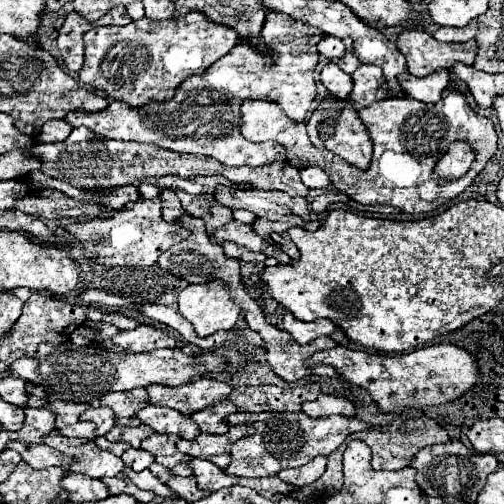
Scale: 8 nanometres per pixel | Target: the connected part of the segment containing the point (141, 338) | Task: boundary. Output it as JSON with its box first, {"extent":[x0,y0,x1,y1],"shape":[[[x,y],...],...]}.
{"extent":[115,325,175,353],"shape":[[[139,325],[133,331],[117,333],[115,345],[127,353],[145,353],[161,347],[175,347],[175,339],[153,325]]]}

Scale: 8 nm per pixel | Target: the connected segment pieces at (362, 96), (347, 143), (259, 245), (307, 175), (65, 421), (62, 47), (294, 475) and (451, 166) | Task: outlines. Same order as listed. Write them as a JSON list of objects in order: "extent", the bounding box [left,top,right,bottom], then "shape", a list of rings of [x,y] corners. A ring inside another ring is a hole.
[{"extent":[343,65,389,109],"shape":[[[361,65],[353,73],[353,91],[351,97],[343,99],[343,107],[353,107],[353,109],[363,109],[375,101],[387,99],[389,89],[383,81],[383,71],[375,65]]]},{"extent":[323,109,373,169],"shape":[[[353,109],[339,111],[339,115],[333,119],[333,137],[323,139],[323,143],[329,151],[349,161],[351,165],[367,169],[367,165],[371,163],[373,145],[367,129],[363,129],[363,121],[359,121],[359,117],[355,115],[357,113],[353,113]]]},{"extent":[211,220,291,263],"shape":[[[237,220],[219,227],[213,235],[211,235],[211,243],[221,243],[221,241],[231,241],[237,243],[241,247],[247,247],[249,251],[255,253],[265,253],[267,257],[275,257],[279,263],[291,263],[291,259],[287,255],[279,255],[275,253],[275,249],[271,249],[271,245],[267,245],[267,241],[263,241],[257,233],[255,233],[250,224],[245,224]]]},{"extent":[299,167,331,189],"shape":[[[303,167],[303,169],[299,169],[299,175],[309,189],[323,189],[331,183],[329,177],[319,167]]]},{"extent":[47,401,89,429],"shape":[[[49,401],[47,409],[57,413],[55,427],[61,429],[63,425],[71,425],[79,419],[79,415],[89,407],[89,403],[75,403],[75,401]]]},{"extent":[57,11,85,71],"shape":[[[71,11],[65,17],[65,23],[57,37],[57,47],[69,71],[79,71],[83,67],[83,39],[81,39],[83,33],[85,33],[85,19],[79,13]]]},{"extent":[279,455,327,487],"shape":[[[319,455],[303,467],[281,471],[279,479],[287,481],[289,485],[295,485],[295,487],[305,487],[305,485],[311,485],[313,481],[317,481],[325,473],[325,465],[327,465],[327,457]]]},{"extent":[435,141,475,181],"shape":[[[455,141],[451,143],[449,151],[441,157],[441,161],[435,167],[435,173],[447,181],[463,177],[467,173],[467,169],[471,167],[475,155],[471,151],[471,145],[465,141]]]}]

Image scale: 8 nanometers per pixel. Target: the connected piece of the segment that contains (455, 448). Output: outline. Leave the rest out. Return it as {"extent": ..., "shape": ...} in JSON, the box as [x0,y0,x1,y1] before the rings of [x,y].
{"extent":[411,441,499,503],"shape":[[[447,441],[431,447],[423,447],[411,461],[411,467],[417,469],[417,485],[431,497],[441,497],[447,503],[467,501],[475,503],[479,491],[485,485],[485,479],[499,465],[493,453],[475,453],[467,449],[461,441]]]}

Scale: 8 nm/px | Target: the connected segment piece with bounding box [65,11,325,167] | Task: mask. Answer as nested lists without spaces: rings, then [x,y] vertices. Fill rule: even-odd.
[[[269,11],[261,31],[265,43],[273,47],[273,53],[257,53],[251,45],[235,45],[231,53],[221,57],[205,71],[205,75],[183,81],[175,99],[167,103],[155,103],[141,109],[131,109],[123,101],[113,101],[99,113],[69,113],[65,121],[71,127],[85,125],[93,133],[105,139],[123,139],[151,143],[161,149],[177,153],[207,155],[229,167],[259,167],[273,161],[285,161],[285,149],[279,143],[251,143],[239,131],[239,105],[245,99],[265,99],[281,105],[283,113],[291,121],[305,121],[305,113],[315,99],[313,73],[317,67],[317,43],[325,37],[319,29],[295,21],[281,12]]]

